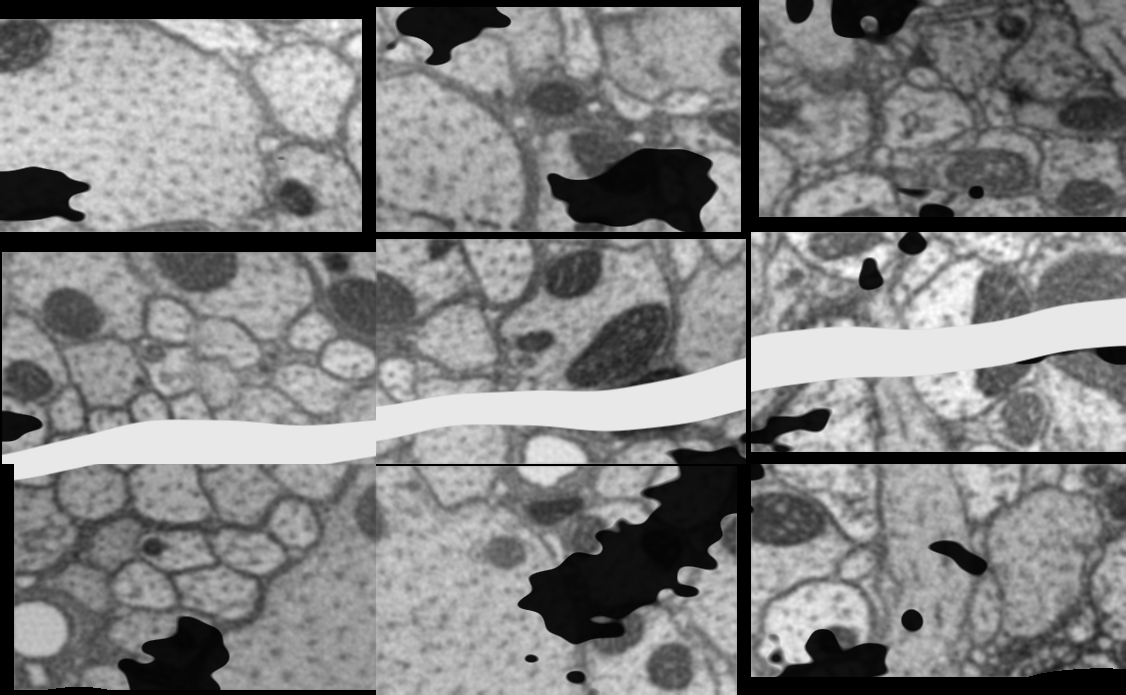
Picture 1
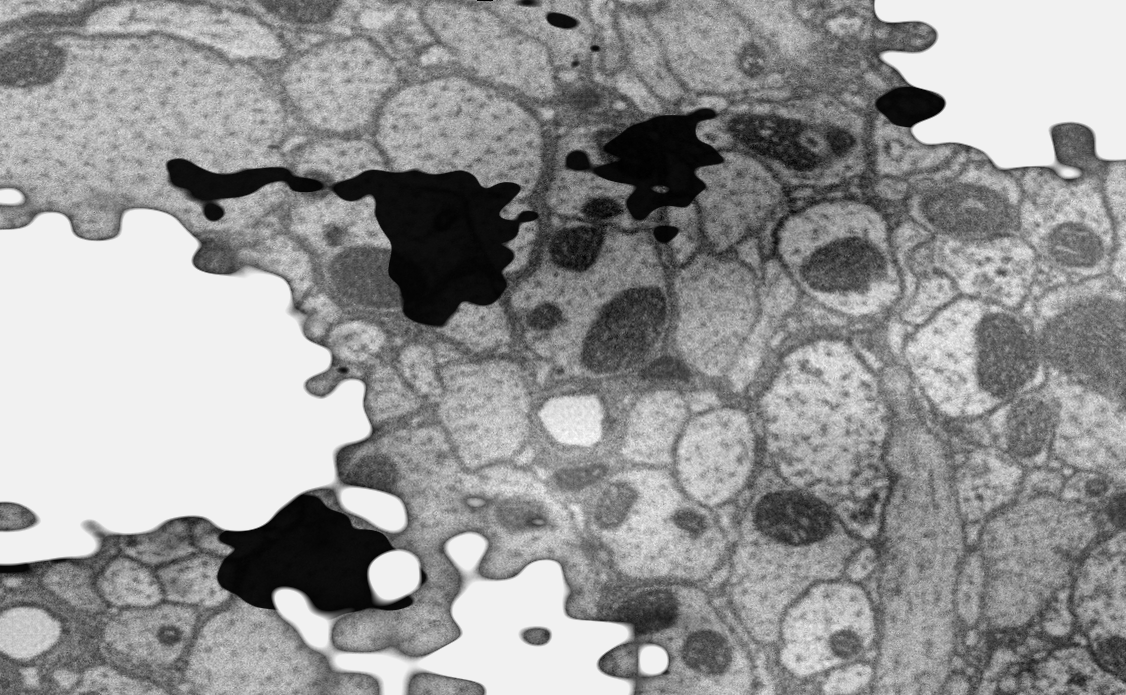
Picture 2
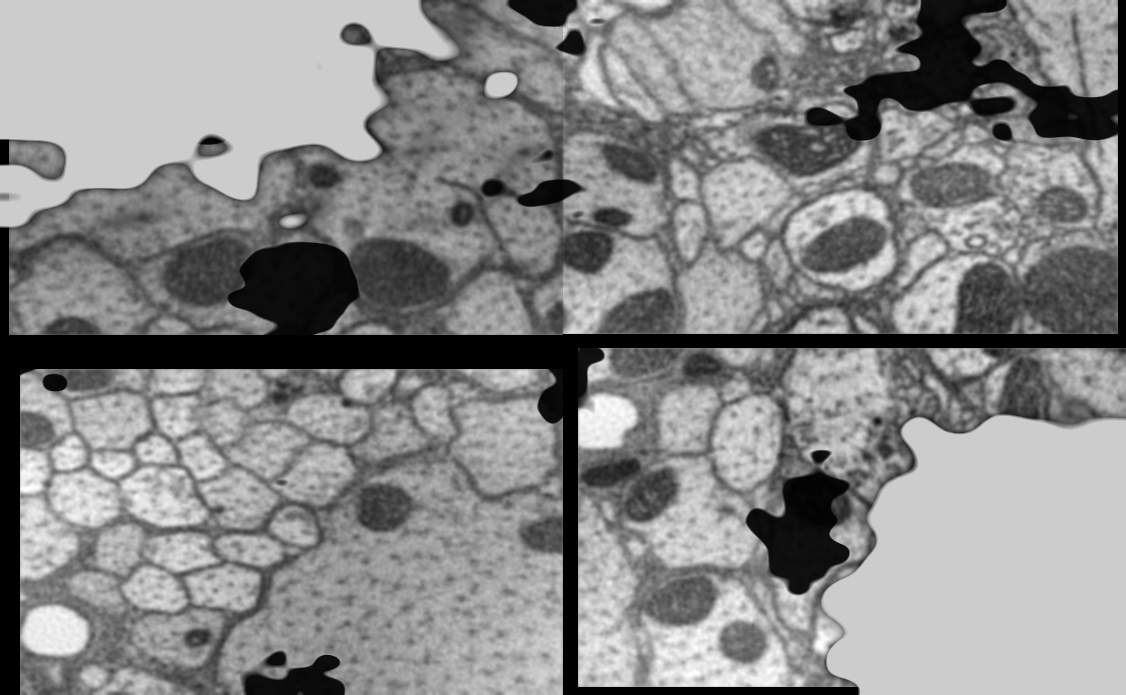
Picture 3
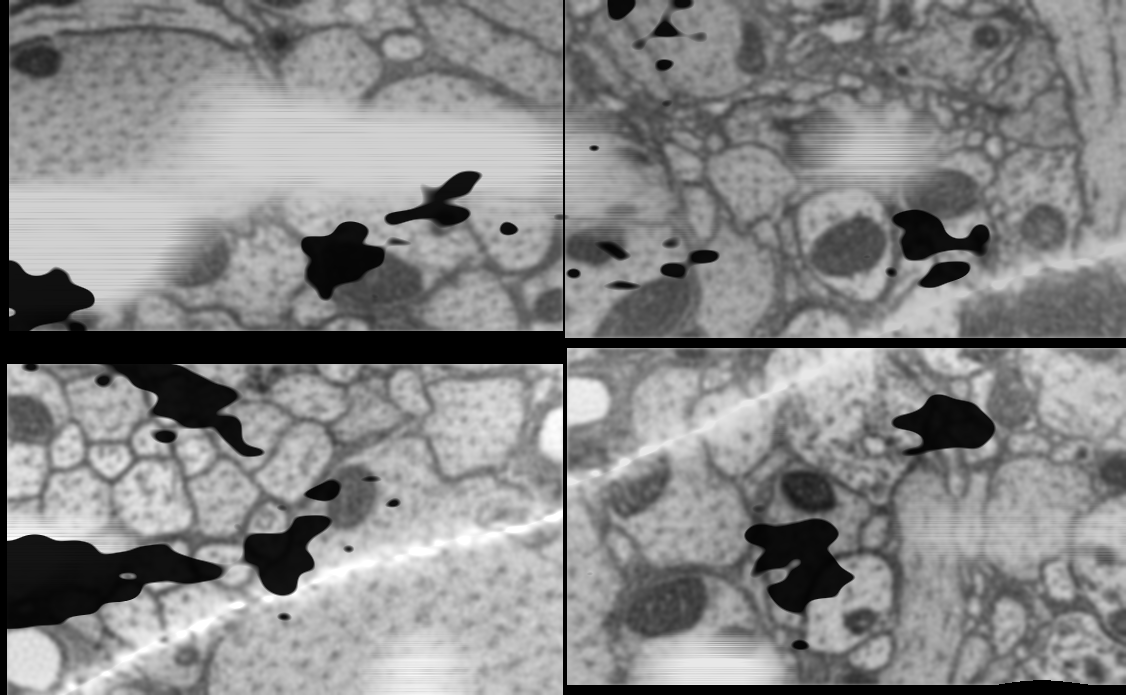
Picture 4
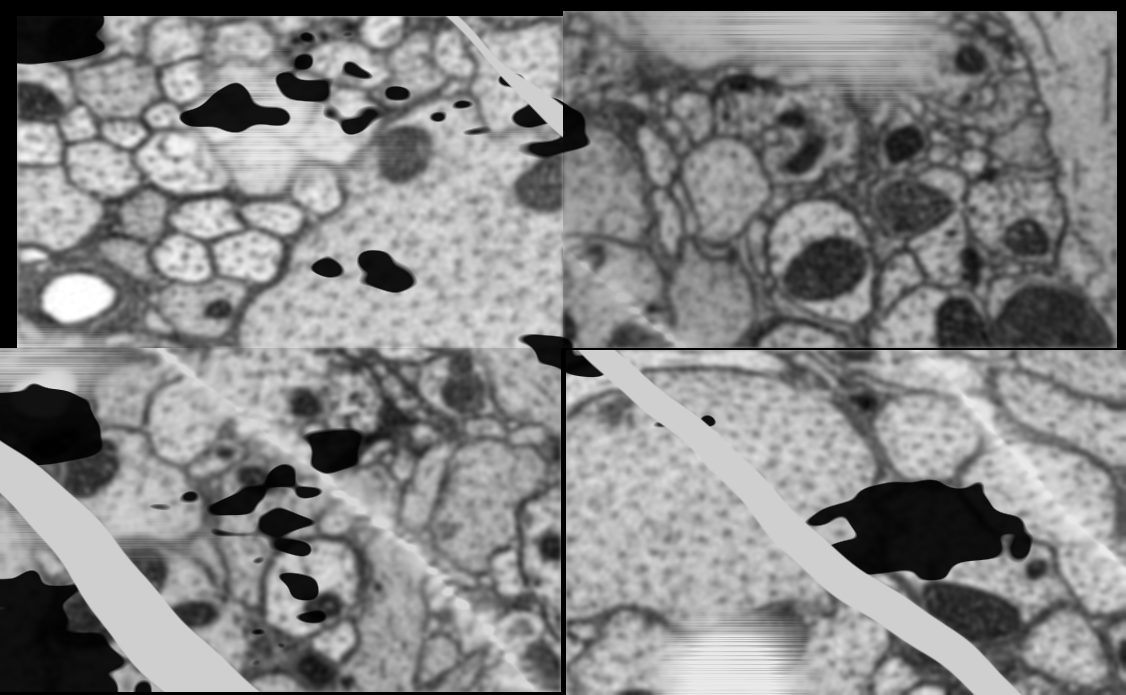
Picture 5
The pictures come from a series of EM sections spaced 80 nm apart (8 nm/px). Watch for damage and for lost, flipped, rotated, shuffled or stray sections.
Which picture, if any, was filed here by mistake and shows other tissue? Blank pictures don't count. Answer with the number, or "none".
none

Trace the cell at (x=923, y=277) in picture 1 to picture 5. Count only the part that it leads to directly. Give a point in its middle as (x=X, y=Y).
(x=902, y=272)

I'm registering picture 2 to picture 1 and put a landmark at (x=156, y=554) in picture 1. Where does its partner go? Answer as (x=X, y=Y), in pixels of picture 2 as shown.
(x=136, y=549)

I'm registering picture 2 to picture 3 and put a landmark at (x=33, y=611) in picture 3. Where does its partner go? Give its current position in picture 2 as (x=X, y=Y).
(x=10, y=608)

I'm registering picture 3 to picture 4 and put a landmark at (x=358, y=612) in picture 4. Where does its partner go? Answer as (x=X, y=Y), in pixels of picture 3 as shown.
(x=393, y=597)

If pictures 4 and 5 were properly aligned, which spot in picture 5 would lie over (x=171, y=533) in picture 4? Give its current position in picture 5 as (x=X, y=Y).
(x=207, y=192)

